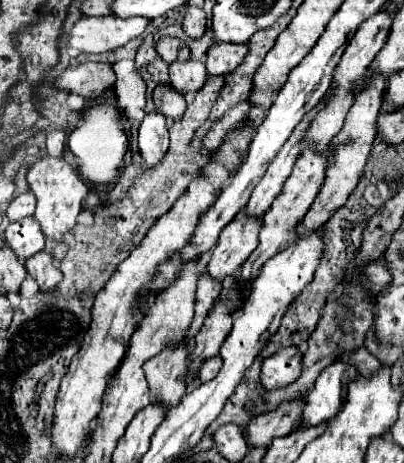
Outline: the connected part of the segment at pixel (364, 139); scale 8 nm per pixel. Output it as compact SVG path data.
M375 75L373 81L371 81L371 87L367 91L363 91L363 95L357 95L355 101L353 101L353 107L349 109L347 113L347 119L345 119L345 125L343 129L339 131L339 135L335 135L335 139L331 141L329 145L329 151L331 151L331 159L329 159L329 167L327 167L327 177L325 177L325 183L317 195L317 199L313 201L311 209L307 211L307 215L301 219L301 223L297 225L297 235L307 235L311 231L317 231L321 229L327 219L331 219L331 215L343 207L347 203L347 197L353 193L353 189L357 187L361 175L363 175L363 169L365 169L365 163L367 163L367 157L371 153L371 147L373 147L373 141L375 141L375 133L377 133L377 117L379 117L379 109L381 109L381 91L385 87L385 81L381 75Z

